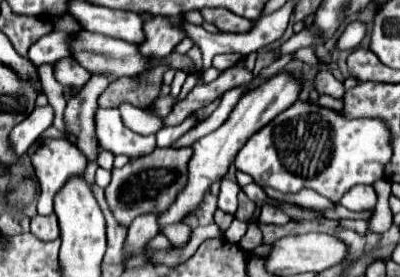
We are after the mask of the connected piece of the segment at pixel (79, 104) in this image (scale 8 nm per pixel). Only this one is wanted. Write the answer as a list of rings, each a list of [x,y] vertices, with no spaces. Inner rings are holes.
[[[93,74],[91,82],[83,90],[75,94],[75,98],[67,100],[67,108],[63,112],[65,130],[75,136],[77,148],[87,156],[87,162],[95,162],[99,154],[99,144],[95,134],[93,116],[97,110],[97,96],[107,88],[111,80],[101,74]]]

